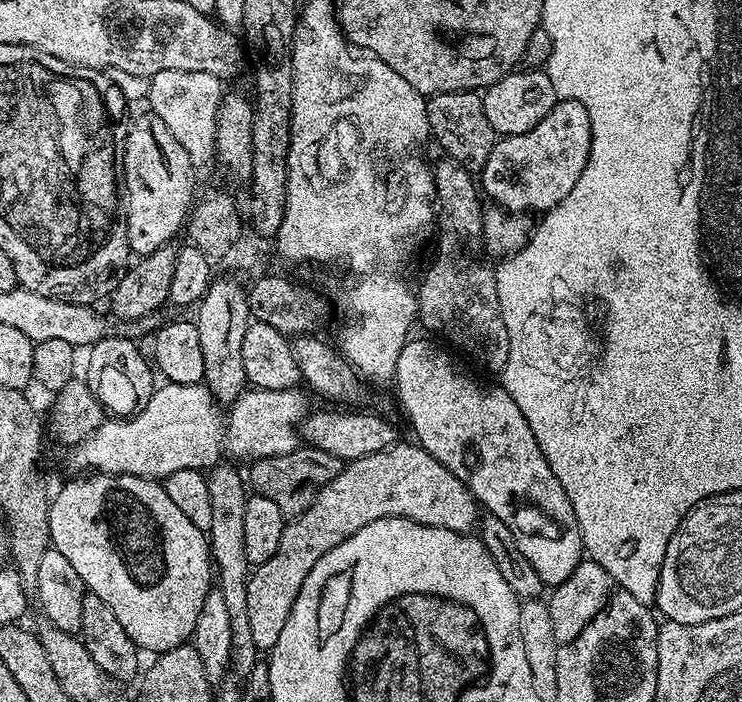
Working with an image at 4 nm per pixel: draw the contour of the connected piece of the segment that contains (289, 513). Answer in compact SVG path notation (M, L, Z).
M298 446L290 454L278 454L277 456L267 456L261 460L251 461L252 480L250 476L250 488L255 495L270 498L270 502L278 505L278 510L282 510L285 518L295 518L301 516L314 502L314 498L322 490L322 486L326 486L334 478L338 478L338 474L344 469L345 461L339 460L334 454L330 454L326 450L318 450L311 446Z

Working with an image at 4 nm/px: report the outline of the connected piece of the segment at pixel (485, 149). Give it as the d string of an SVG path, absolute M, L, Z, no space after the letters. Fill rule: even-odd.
M454 90L453 92L436 92L427 97L428 131L445 148L451 159L458 161L466 170L479 174L486 166L486 158L490 158L490 150L494 150L497 142L496 131L486 118L484 97L479 91Z

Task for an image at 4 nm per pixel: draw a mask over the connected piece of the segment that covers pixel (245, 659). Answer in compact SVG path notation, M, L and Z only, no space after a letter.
M221 462L207 473L208 485L210 486L211 521L210 530L206 533L208 537L208 550L212 553L214 565L214 580L222 590L222 599L226 602L226 610L230 614L230 634L232 635L232 660L231 667L240 678L248 677L251 670L258 661L258 649L254 642L254 634L250 634L250 614L246 594L248 593L248 577L250 565L246 558L246 537L244 537L244 515L246 514L246 502L250 492L246 487L246 480L240 477L240 472L228 462Z

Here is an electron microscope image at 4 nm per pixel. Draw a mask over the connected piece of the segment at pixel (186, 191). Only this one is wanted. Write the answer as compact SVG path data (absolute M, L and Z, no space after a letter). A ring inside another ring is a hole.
M148 110L129 126L124 148L122 144L122 219L128 247L137 257L154 254L185 225L194 203L192 172L190 154L182 150L162 118Z

